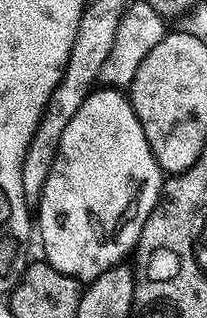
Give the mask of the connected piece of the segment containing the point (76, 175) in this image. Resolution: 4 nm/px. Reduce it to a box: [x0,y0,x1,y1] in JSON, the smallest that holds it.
[35,87,163,283]

